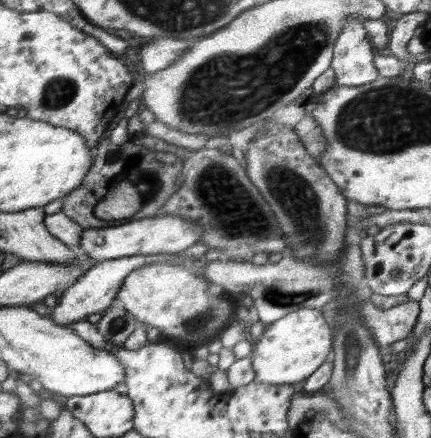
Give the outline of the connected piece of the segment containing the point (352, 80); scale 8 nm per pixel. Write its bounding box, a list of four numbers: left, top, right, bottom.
[332,19,379,86]

